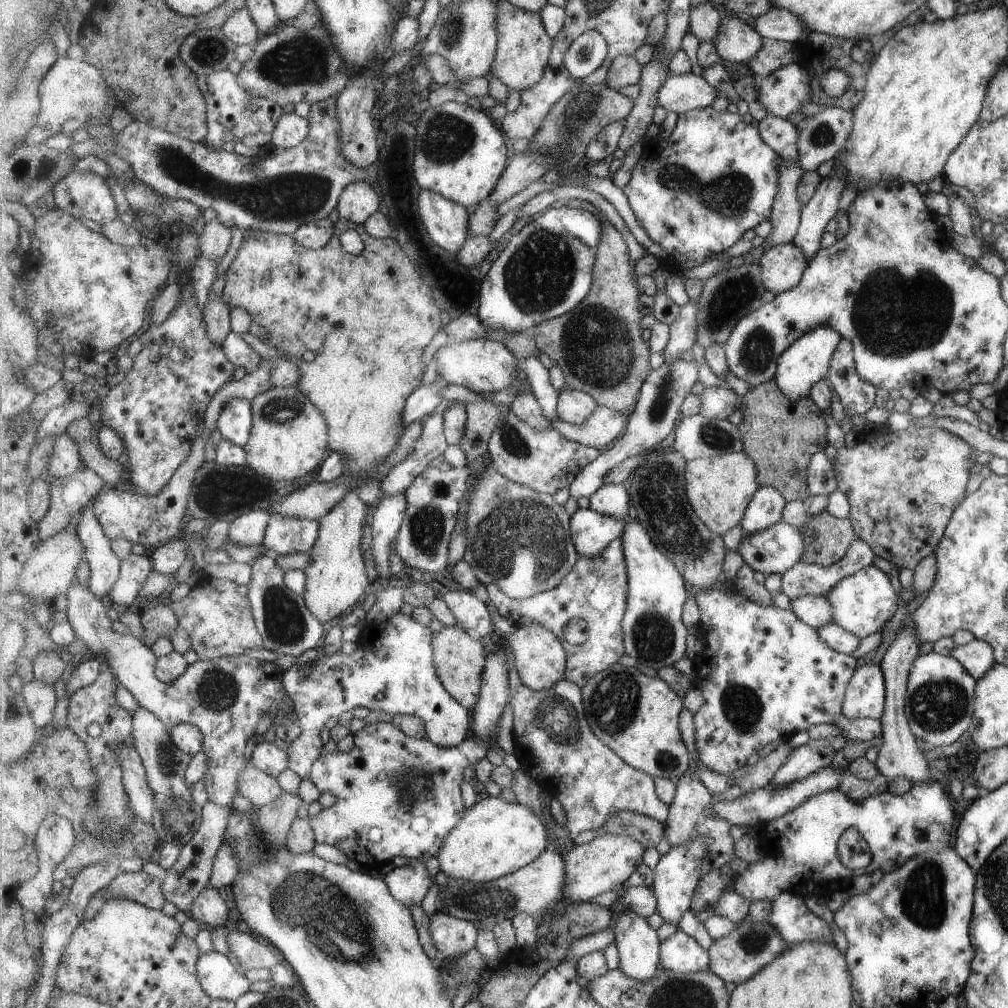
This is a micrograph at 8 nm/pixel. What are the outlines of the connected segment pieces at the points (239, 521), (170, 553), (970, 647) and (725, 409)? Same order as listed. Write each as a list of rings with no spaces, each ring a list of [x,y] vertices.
[[[255,510],[237,517],[230,523],[229,539],[243,546],[263,546],[270,516],[267,511]]]
[[[177,538],[173,541],[167,541],[151,549],[150,555],[155,571],[172,575],[183,566],[183,562],[185,562],[189,556],[186,539]]]
[[[975,637],[965,644],[955,645],[949,656],[957,659],[974,679],[980,679],[995,663],[991,646]]]
[[[707,387],[701,393],[703,396],[700,413],[710,419],[726,419],[735,412],[741,410],[743,397],[736,394],[732,389],[722,387]]]

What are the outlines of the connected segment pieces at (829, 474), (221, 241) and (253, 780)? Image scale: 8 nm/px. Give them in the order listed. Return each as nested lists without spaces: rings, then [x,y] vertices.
[[[823,450],[813,453],[808,468],[809,494],[825,496],[837,488],[835,466],[823,453]]]
[[[216,216],[207,222],[200,234],[202,256],[219,261],[231,246],[231,227]]]
[[[254,765],[244,770],[244,776],[240,780],[240,793],[250,798],[256,807],[262,807],[277,800],[284,790],[276,777]]]

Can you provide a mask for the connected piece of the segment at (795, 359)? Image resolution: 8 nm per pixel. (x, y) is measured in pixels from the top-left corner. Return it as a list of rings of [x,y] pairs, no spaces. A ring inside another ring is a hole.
[[[817,325],[814,329],[804,332],[782,355],[775,380],[781,390],[794,401],[807,397],[813,384],[828,376],[828,366],[835,344],[840,342],[840,334],[827,325]]]

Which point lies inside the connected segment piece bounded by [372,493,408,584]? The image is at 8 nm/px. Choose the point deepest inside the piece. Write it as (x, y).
(390, 512)

